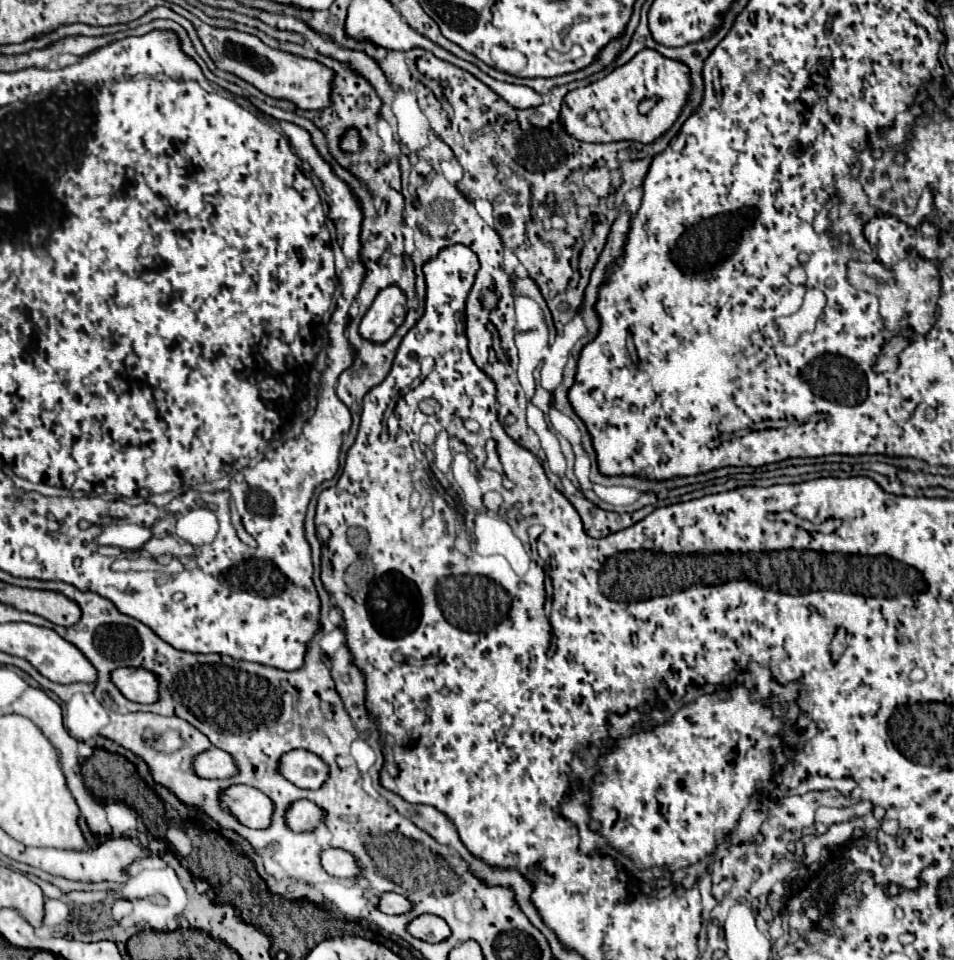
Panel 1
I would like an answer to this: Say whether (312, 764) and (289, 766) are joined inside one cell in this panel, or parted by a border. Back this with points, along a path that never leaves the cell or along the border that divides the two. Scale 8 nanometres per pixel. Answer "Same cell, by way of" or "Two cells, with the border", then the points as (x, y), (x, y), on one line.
Same cell, by way of (300, 761)

